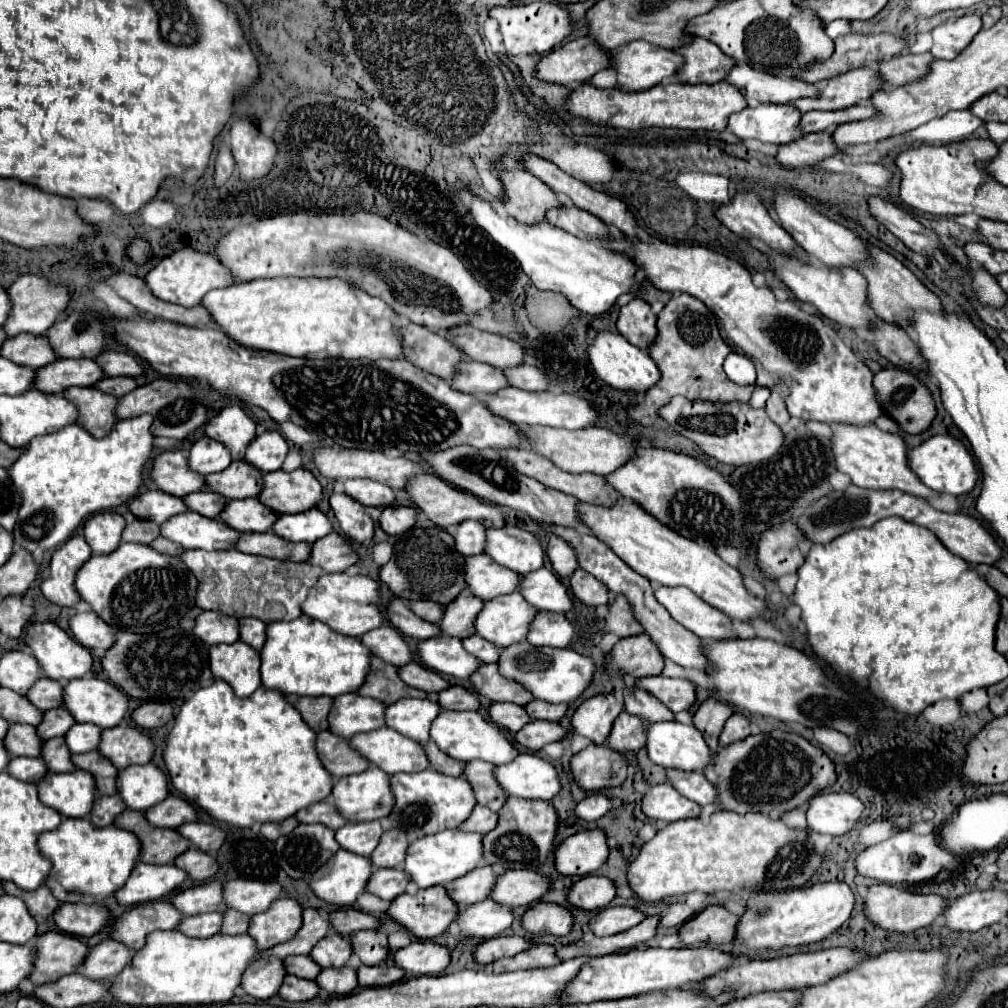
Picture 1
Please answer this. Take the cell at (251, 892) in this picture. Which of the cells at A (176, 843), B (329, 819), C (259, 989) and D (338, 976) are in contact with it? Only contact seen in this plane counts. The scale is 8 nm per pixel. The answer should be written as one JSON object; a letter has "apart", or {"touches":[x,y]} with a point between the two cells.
{"A":"apart","B":"apart","C":"apart","D":"apart"}

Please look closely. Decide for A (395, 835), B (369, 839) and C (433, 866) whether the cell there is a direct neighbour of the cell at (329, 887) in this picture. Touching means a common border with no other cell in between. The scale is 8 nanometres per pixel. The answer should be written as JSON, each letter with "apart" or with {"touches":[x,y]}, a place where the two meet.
{"A":{"touches":[371,862]},"B":{"touches":[354,853]},"C":"apart"}

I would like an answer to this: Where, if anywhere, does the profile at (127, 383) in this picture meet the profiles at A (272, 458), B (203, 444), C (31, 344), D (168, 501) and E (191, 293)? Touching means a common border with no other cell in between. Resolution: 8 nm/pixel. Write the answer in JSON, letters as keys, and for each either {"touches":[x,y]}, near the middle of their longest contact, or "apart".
{"A":"apart","B":"apart","C":"apart","D":"apart","E":"apart"}

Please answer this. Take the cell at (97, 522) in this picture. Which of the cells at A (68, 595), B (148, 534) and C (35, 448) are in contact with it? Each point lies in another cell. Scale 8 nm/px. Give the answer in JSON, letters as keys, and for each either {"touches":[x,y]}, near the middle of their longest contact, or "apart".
{"A":{"touches":[87,542]},"B":{"touches":[121,533]},"C":{"touches":[98,512]}}

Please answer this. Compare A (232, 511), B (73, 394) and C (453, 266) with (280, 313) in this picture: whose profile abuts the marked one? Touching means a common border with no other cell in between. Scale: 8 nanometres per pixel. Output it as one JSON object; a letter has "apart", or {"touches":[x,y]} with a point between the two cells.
{"A":"apart","B":"apart","C":{"touches":[328,276]}}

